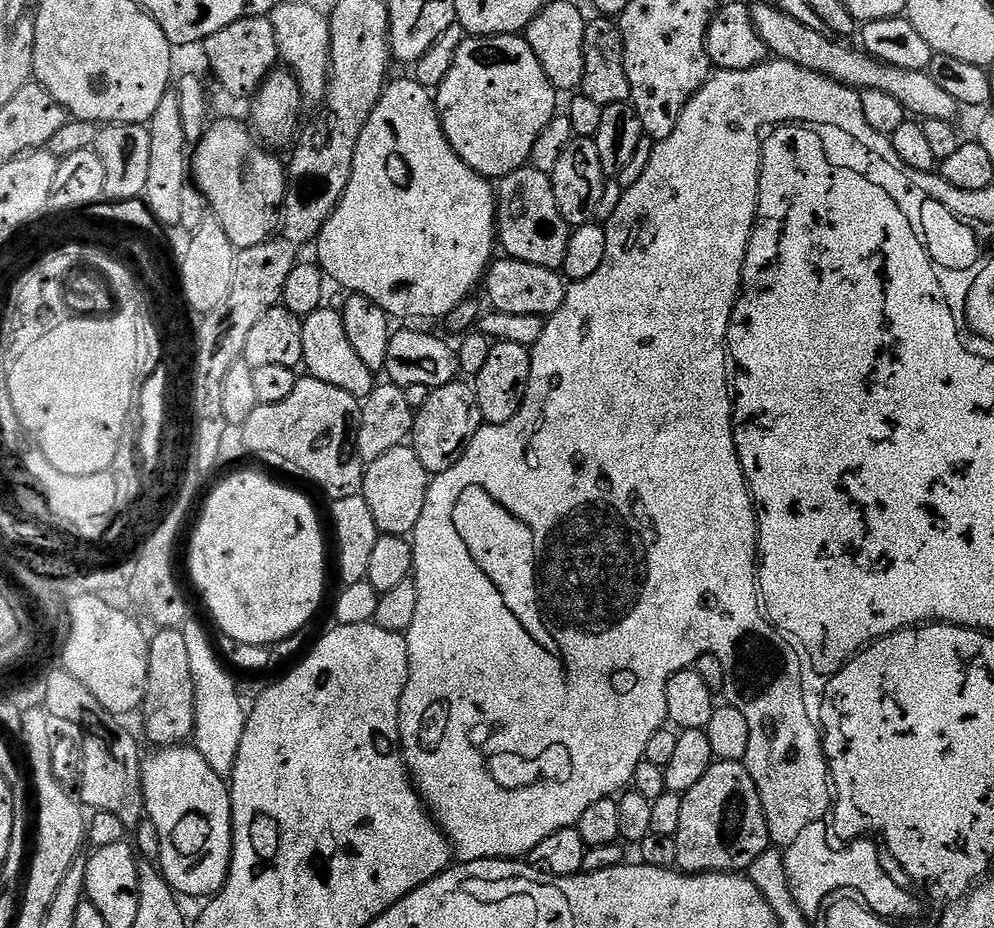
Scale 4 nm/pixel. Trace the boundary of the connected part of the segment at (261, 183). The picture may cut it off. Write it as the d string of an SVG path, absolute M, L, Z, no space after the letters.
M216 120L204 130L204 136L195 145L190 156L190 176L195 187L207 200L211 215L221 223L226 236L236 250L258 246L271 240L280 226L280 214L284 207L284 195L288 192L286 183L286 168L280 165L276 156L271 156L269 149L262 146L261 141L254 135L253 129L240 120Z

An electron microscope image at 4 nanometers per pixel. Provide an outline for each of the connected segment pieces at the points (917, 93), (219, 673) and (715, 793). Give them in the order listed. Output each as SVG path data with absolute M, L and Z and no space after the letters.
M766 2L751 5L752 21L756 24L762 42L768 47L769 53L775 59L794 62L794 66L802 66L806 70L814 70L818 74L830 77L837 84L857 90L886 90L893 98L902 102L905 113L916 118L942 118L955 121L958 105L934 78L927 72L918 70L898 70L898 66L883 64L867 52L856 48L843 48L841 41L818 34L818 30L810 30L810 26L802 26L795 18L790 18L782 10L770 6Z
M192 618L183 625L182 631L190 653L190 674L194 674L194 694L196 695L194 747L202 754L215 774L228 778L231 777L236 765L238 746L242 746L242 734L248 721L246 704L244 708L243 702L240 701L240 692L232 681L233 673L222 663L213 641L212 644L208 641L203 626Z
M716 760L702 774L702 779L690 790L683 793L682 819L675 836L677 860L675 867L685 874L701 872L743 873L751 869L752 864L769 846L768 819L764 816L764 805L758 794L758 786L743 763L734 760Z

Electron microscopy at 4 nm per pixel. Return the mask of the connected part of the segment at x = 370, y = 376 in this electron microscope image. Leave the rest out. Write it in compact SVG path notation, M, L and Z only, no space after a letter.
M322 306L314 314L303 317L302 354L303 367L307 375L318 378L318 382L330 382L330 386L338 386L338 390L346 390L346 394L363 398L372 393L378 380L374 373L358 358L354 346L350 346L350 337L346 334L343 315L329 306Z

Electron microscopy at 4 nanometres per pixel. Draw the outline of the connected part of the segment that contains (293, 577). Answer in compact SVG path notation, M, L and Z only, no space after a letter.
M236 472L228 476L208 496L204 504L204 513L192 532L192 545L188 548L188 572L204 599L210 615L216 619L216 624L223 635L234 638L238 642L250 642L265 646L276 646L279 640L288 640L295 632L300 632L316 616L320 603L324 600L324 532L320 529L320 520L316 517L316 508L300 492L292 488L283 488L275 484L268 476L260 472Z

